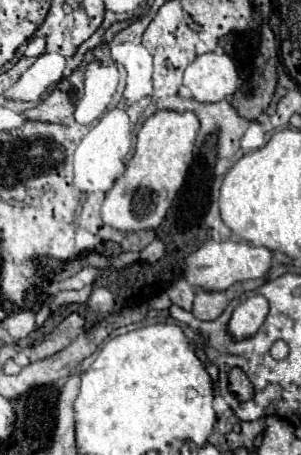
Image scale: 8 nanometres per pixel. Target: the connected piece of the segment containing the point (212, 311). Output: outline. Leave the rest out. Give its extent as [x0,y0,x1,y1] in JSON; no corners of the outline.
[192,291,228,321]

